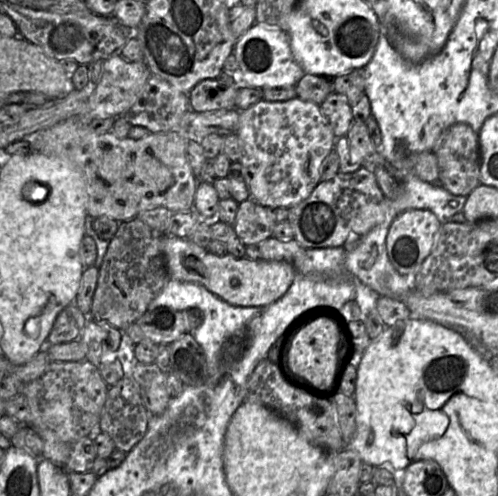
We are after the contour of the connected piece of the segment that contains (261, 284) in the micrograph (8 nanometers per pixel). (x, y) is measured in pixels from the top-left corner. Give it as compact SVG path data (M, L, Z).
M169 234L163 236L163 254L168 278L200 284L227 303L240 307L266 306L277 301L298 276L295 267L286 261L237 258L229 253L217 256L186 238Z

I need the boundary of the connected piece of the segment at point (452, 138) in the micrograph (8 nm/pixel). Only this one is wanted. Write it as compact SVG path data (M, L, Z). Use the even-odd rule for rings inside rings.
M455 123L447 128L437 140L432 152L437 156L439 165L439 184L455 195L468 196L480 183L481 150L479 134L466 123Z

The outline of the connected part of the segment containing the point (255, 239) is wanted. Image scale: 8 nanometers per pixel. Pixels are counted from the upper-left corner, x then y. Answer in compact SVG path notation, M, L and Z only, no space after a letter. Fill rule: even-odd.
M248 198L238 204L233 228L236 236L248 246L273 237L276 223L273 209Z

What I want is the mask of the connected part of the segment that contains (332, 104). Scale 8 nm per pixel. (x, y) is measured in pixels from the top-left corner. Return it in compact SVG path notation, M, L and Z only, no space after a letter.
M335 92L329 94L323 103L320 104L320 110L336 139L346 136L354 119L352 106L346 96Z

